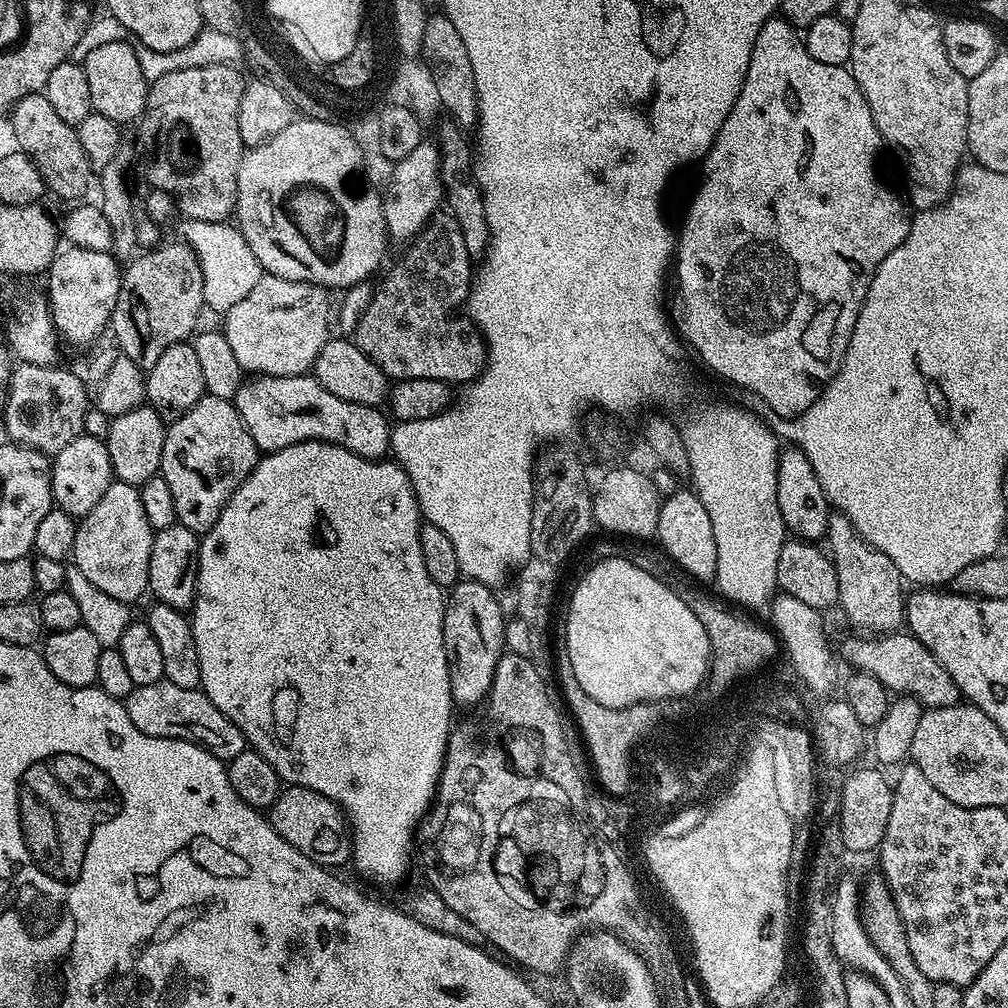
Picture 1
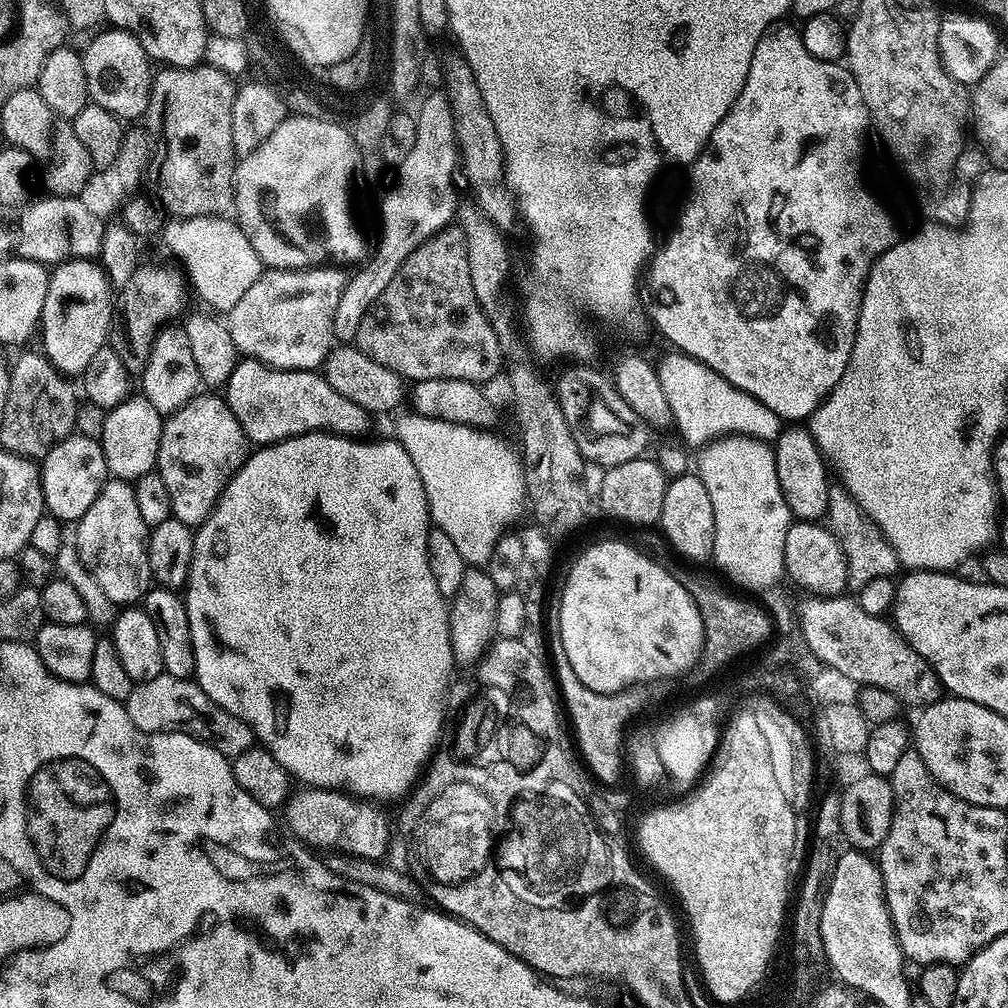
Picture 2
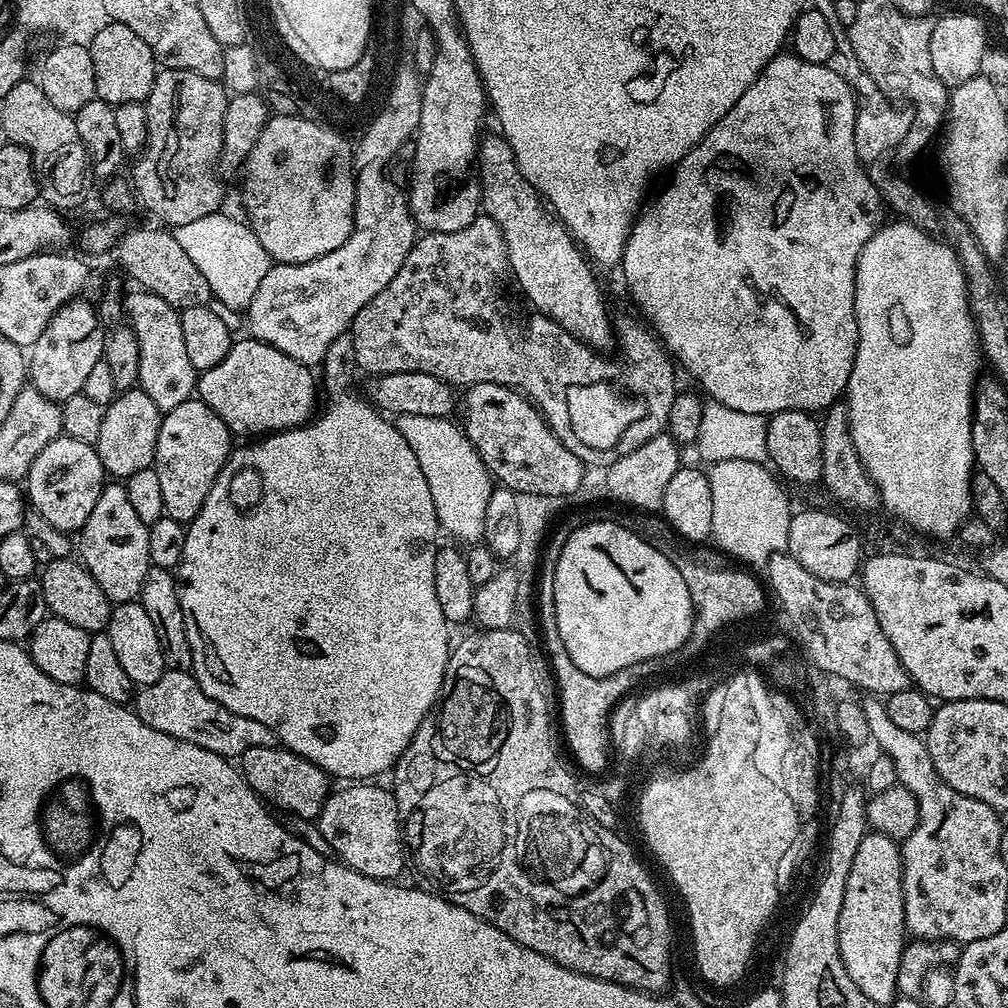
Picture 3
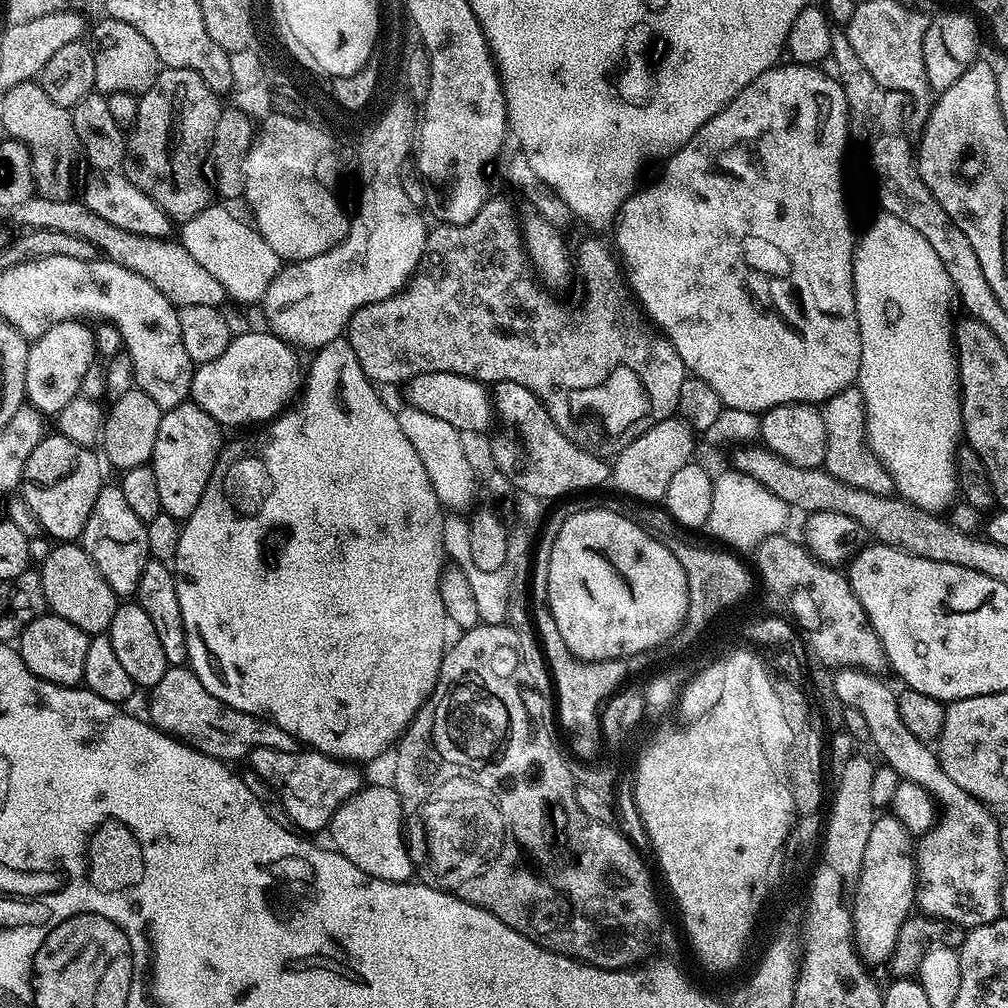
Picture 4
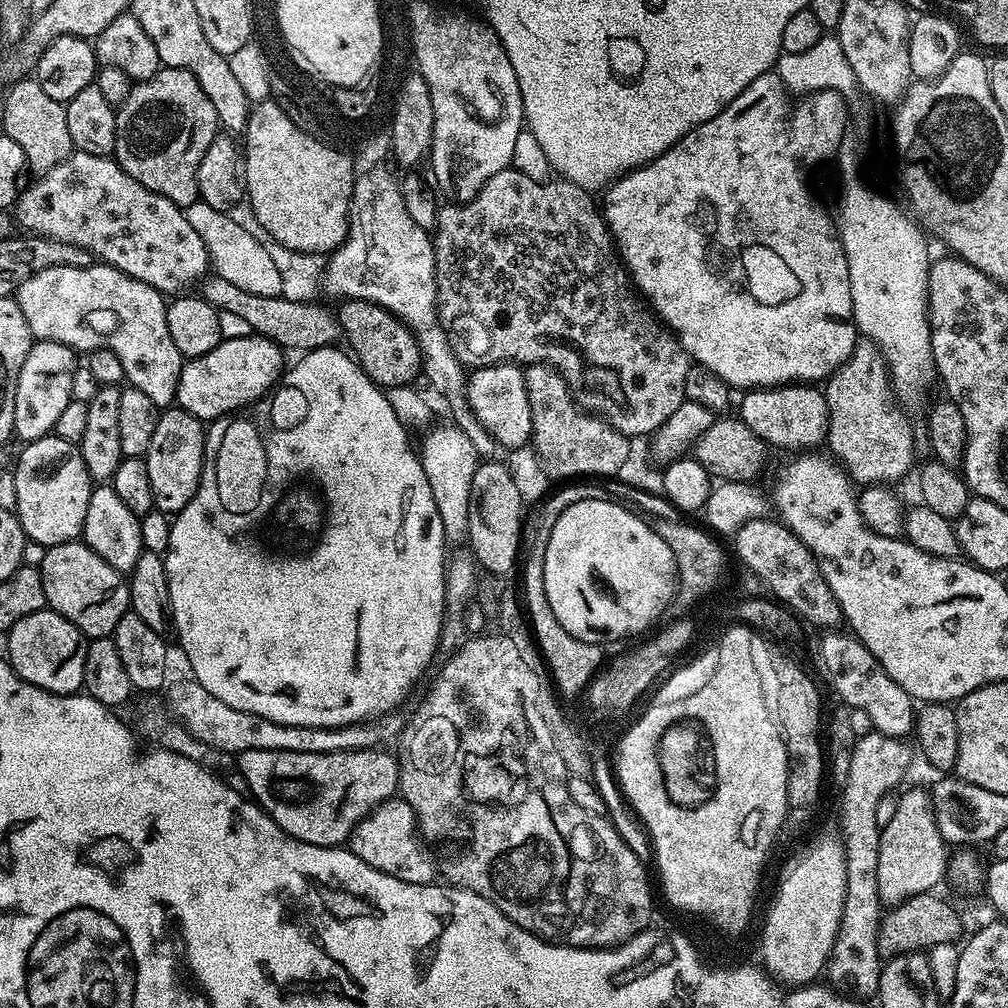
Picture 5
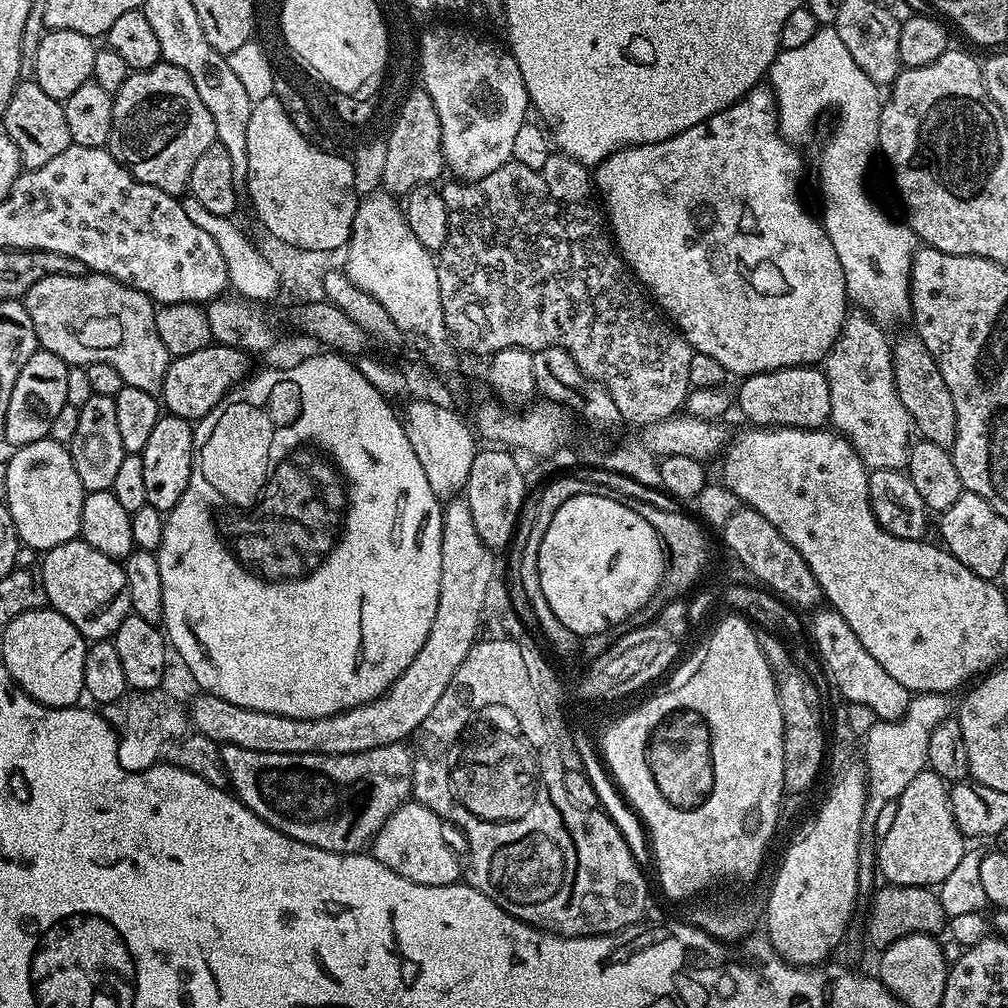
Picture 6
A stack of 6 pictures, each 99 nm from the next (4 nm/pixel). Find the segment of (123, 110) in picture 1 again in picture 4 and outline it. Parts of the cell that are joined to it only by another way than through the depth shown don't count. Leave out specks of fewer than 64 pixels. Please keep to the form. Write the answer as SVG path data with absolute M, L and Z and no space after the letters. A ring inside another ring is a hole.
M103 18L96 24L92 32L90 47L94 54L95 91L101 94L109 92L130 92L142 94L158 78L161 62L158 54L154 54L154 46L146 42L143 34L138 34L134 26L126 22L118 22L111 18Z

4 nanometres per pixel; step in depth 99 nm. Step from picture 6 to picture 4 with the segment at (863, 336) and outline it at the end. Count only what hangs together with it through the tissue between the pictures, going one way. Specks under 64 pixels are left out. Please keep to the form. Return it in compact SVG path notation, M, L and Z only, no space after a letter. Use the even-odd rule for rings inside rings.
M853 386L831 396L824 401L820 413L822 422L826 422L826 458L823 467L834 474L834 478L850 486L870 490L870 494L875 496L893 495L892 475L868 444L868 414L859 387Z

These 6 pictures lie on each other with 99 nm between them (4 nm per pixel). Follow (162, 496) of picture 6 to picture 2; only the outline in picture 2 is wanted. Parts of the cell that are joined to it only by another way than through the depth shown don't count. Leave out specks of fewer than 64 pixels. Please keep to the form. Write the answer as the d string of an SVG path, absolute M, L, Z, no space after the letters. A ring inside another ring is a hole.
M204 395L193 396L190 402L186 402L186 406L182 406L165 419L162 442L158 446L155 466L155 471L162 474L162 479L168 487L173 517L189 526L199 526L204 523L205 518L212 513L212 507L218 502L222 490L228 485L232 475L243 466L250 455L248 435L242 430L238 418L234 418L234 410L230 410L223 395Z

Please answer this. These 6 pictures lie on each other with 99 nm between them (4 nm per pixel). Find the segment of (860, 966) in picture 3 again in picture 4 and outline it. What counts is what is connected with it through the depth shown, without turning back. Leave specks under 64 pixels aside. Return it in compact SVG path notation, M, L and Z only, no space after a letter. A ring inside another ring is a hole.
M880 814L872 821L870 842L860 872L852 908L856 945L869 965L883 965L892 957L898 930L913 915L918 900L918 867L914 859L914 836L893 814Z

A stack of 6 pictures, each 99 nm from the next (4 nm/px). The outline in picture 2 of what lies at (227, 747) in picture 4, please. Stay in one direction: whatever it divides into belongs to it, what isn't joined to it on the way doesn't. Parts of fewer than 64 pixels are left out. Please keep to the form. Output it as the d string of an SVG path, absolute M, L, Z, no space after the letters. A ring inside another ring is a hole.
M164 672L150 682L133 683L130 698L126 701L130 722L143 732L187 732L197 740L213 745L223 756L235 758L257 743L252 728L242 718L222 710L202 691L195 679L174 678Z

